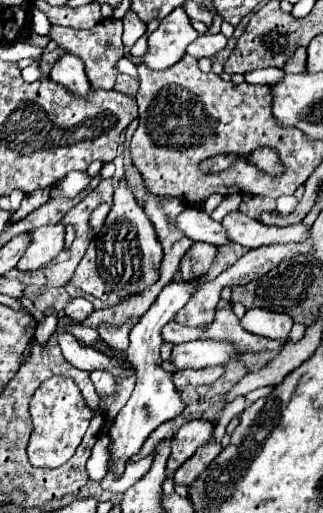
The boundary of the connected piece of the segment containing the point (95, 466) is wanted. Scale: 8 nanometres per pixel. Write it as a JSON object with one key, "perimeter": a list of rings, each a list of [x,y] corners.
{"perimeter":[[[114,420],[108,422],[108,428],[104,430],[104,434],[100,435],[100,440],[97,440],[91,451],[91,456],[86,462],[86,470],[90,474],[92,480],[102,480],[104,474],[108,471],[108,462],[110,462],[110,453],[108,451],[108,445],[110,438],[108,436],[108,430],[114,426]]]}

